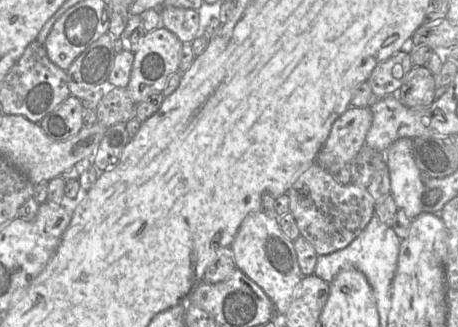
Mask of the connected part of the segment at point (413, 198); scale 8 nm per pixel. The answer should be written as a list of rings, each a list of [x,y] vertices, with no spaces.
[[[400,138],[393,142],[385,151],[385,160],[388,165],[391,194],[398,209],[403,210],[411,220],[423,212],[427,212],[427,205],[422,202],[422,196],[426,186],[421,181],[421,171],[417,167],[412,155],[412,144],[414,138]]]

